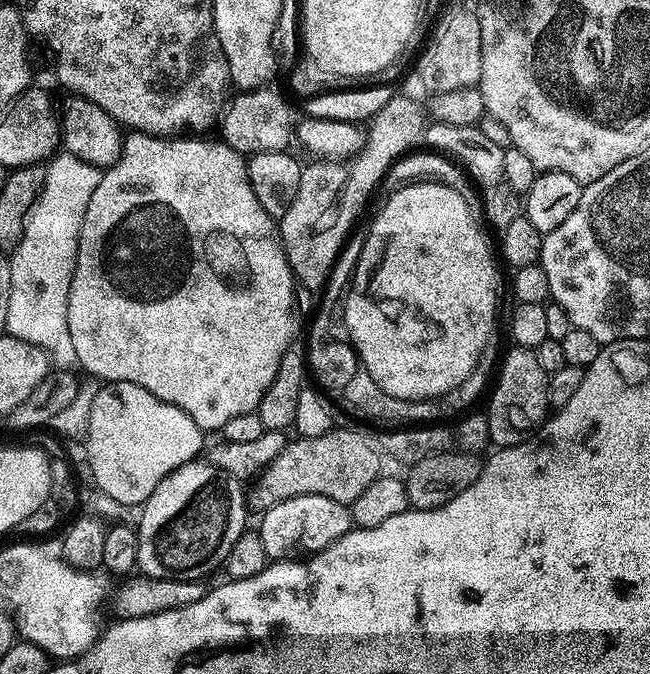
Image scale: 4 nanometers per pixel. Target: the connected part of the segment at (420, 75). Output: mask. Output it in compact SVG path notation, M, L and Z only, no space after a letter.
M452 8L442 13L416 60L416 76L421 86L428 94L474 88L479 85L481 74L482 26L478 26L477 13L468 8Z

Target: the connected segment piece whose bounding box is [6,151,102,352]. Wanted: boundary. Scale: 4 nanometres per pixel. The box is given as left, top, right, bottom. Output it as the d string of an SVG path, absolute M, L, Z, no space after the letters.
M61 151L47 161L46 182L36 199L36 205L30 210L24 227L24 237L18 246L12 249L8 265L10 266L10 294L6 310L6 332L14 338L22 338L22 342L30 342L46 352L49 350L74 350L74 341L70 338L68 325L68 299L70 298L70 282L76 265L78 254L78 238L82 230L82 218L86 218L86 206L90 197L98 187L101 169L90 166L90 162L82 162L82 158L74 158L74 154Z

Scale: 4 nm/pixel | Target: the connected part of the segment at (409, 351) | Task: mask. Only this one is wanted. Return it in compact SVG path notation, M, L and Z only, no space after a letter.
M427 182L407 184L406 187L391 193L387 199L384 209L373 218L372 225L368 228L368 236L363 237L362 254L358 258L356 271L352 274L350 287L344 297L346 330L350 334L356 353L360 356L361 364L370 374L370 378L374 378L374 382L378 382L378 386L386 390L386 394L403 400L432 400L436 396L445 396L450 390L454 390L454 386L462 386L462 382L470 378L482 350L489 347L491 340L488 339L491 338L492 327L496 324L497 257L494 255L493 245L492 248L488 245L488 240L480 229L481 221L477 213L472 212L470 206L466 206L466 201L462 199L462 194L450 190L450 186Z

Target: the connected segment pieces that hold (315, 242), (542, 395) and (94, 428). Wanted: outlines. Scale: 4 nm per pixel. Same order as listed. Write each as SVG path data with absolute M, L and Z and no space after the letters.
M394 94L371 118L360 147L350 156L336 160L320 158L312 162L316 164L303 165L298 194L294 194L290 210L278 220L284 253L293 275L303 287L305 284L308 288L320 290L328 283L336 256L353 231L356 215L363 210L372 191L381 187L389 166L421 143L425 127L426 112L422 104L408 96Z
M515 346L509 349L505 356L503 353L499 361L498 371L494 376L490 395L487 397L488 405L486 405L490 422L490 438L497 449L509 448L529 439L532 433L544 423L550 412L546 398L548 376L542 370L542 366L538 366L535 351Z
M108 382L101 388L104 389L100 393L97 391L92 397L90 426L86 437L95 487L101 488L116 504L143 505L158 486L158 482L162 482L162 478L169 476L175 468L181 468L195 459L203 451L203 429L200 429L188 414L178 410L178 406L170 406L154 398L150 390L142 390L142 386L134 386L134 382L117 384Z

